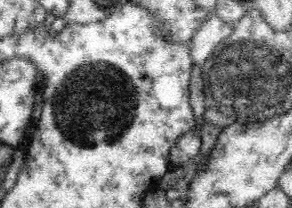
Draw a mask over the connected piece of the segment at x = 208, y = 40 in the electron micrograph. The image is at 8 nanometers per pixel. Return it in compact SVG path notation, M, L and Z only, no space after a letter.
M217 16L209 18L207 23L201 27L201 31L193 37L193 45L191 45L191 49L189 49L189 56L193 64L201 63L203 67L204 62L209 59L209 57L213 55L213 51L219 47L219 43L225 41L225 39L229 39L229 37L233 35L233 31L235 31L235 22L225 21L217 18Z

